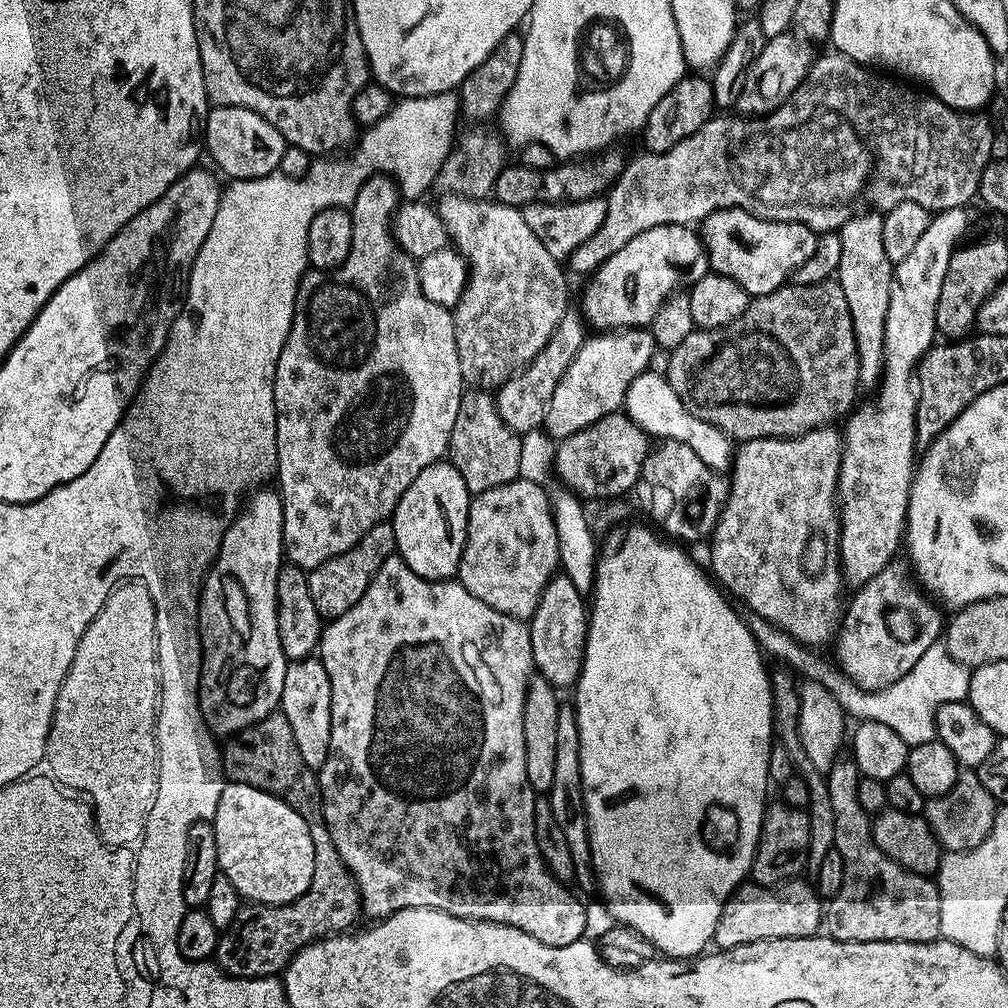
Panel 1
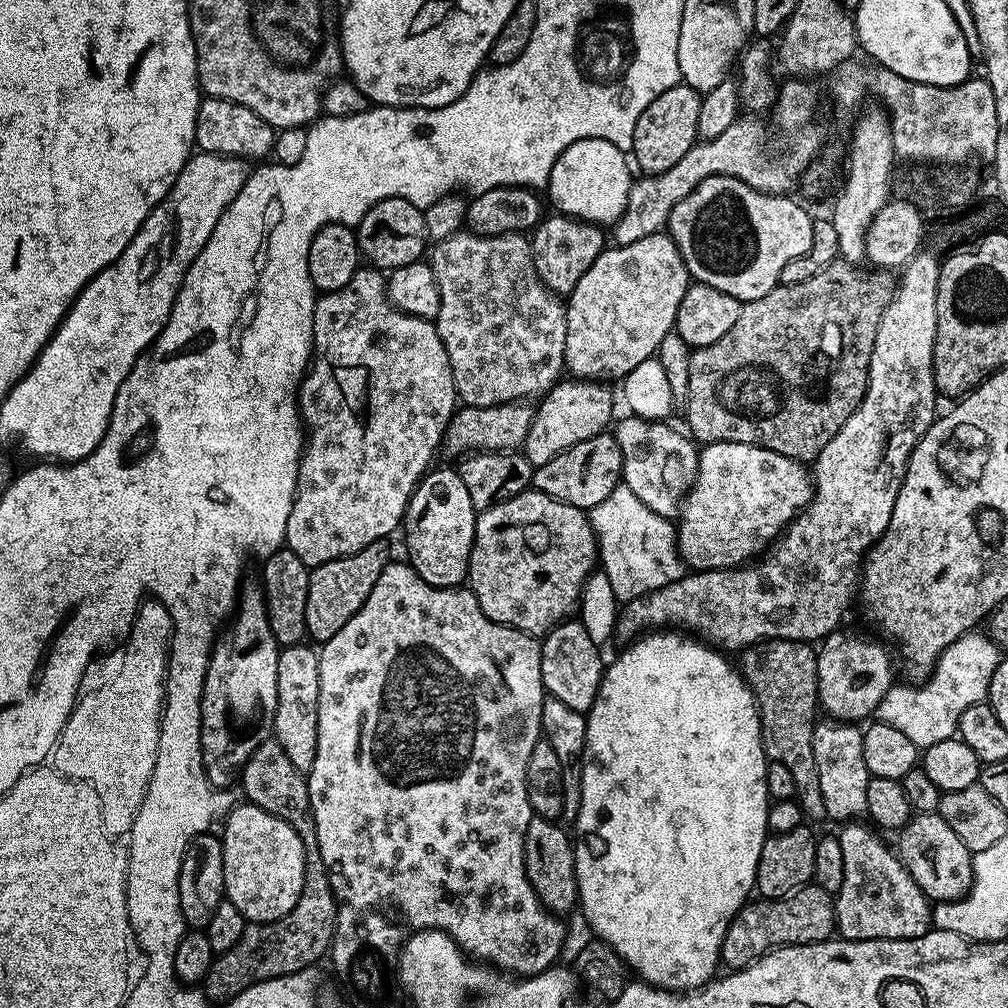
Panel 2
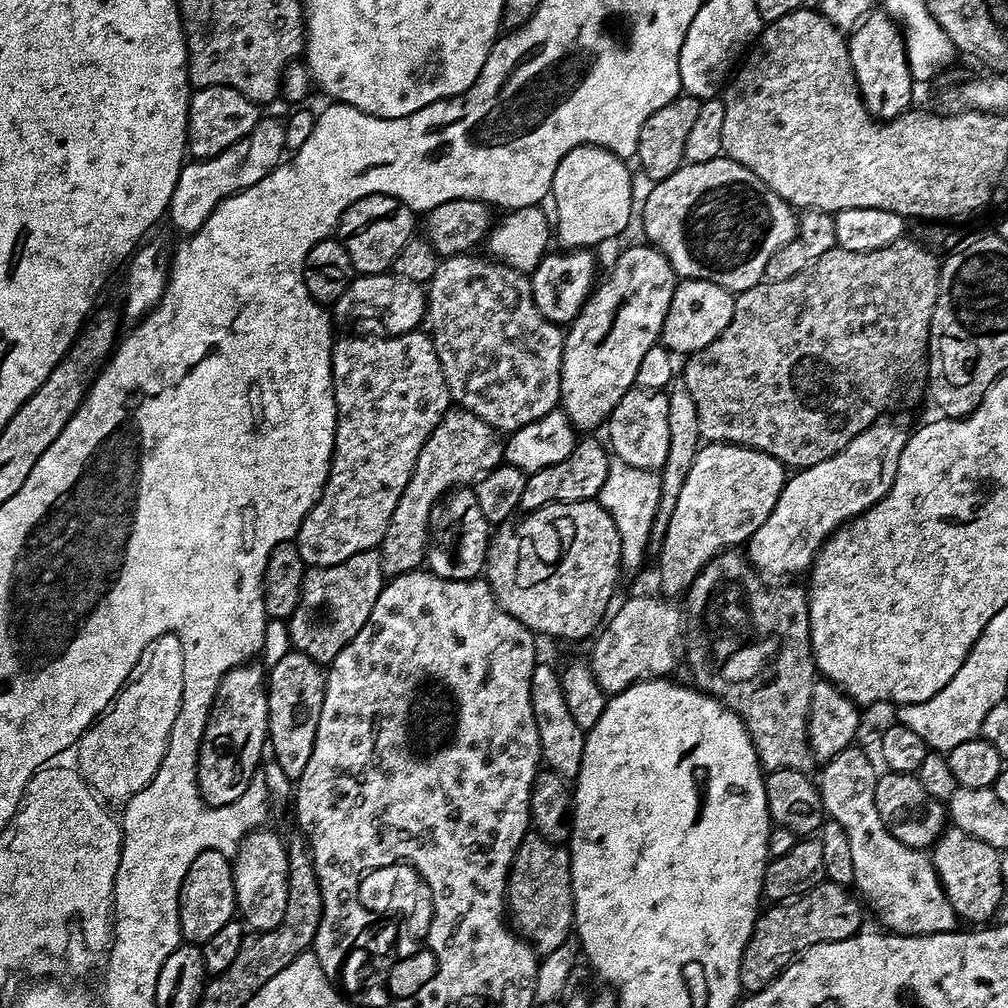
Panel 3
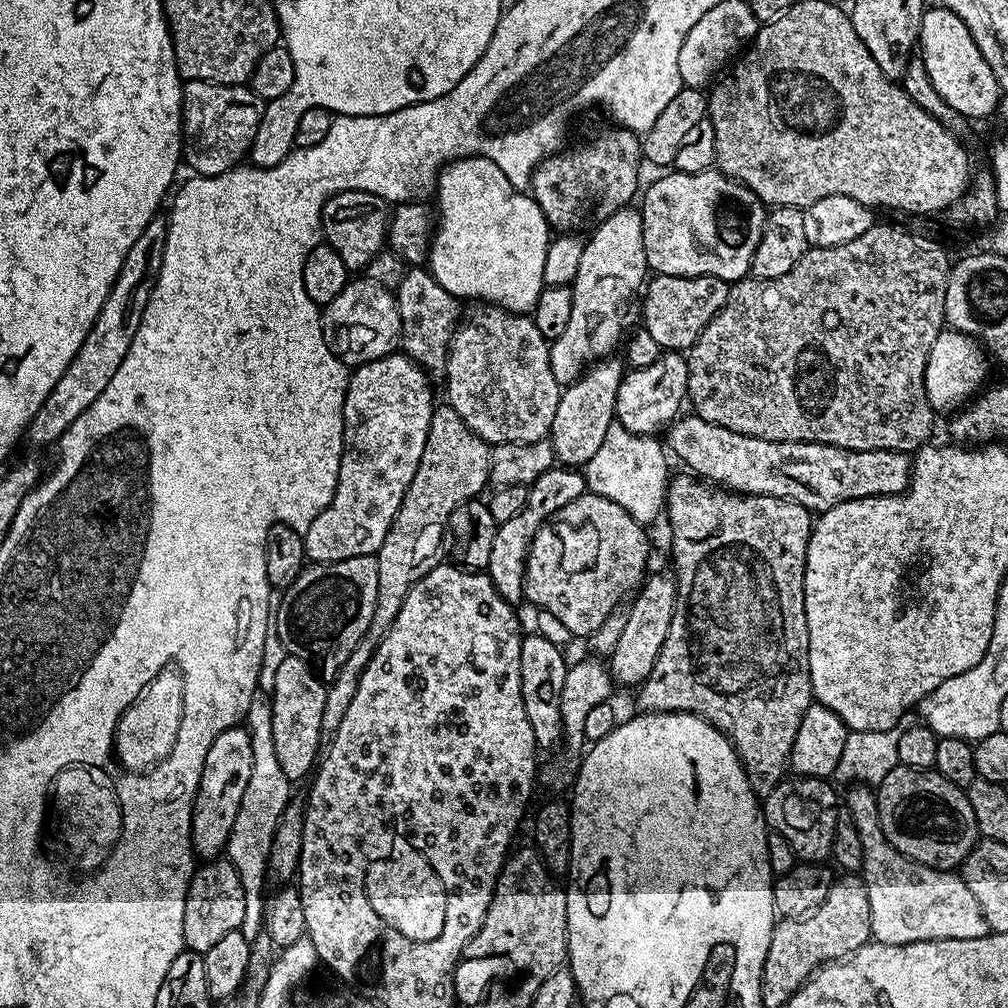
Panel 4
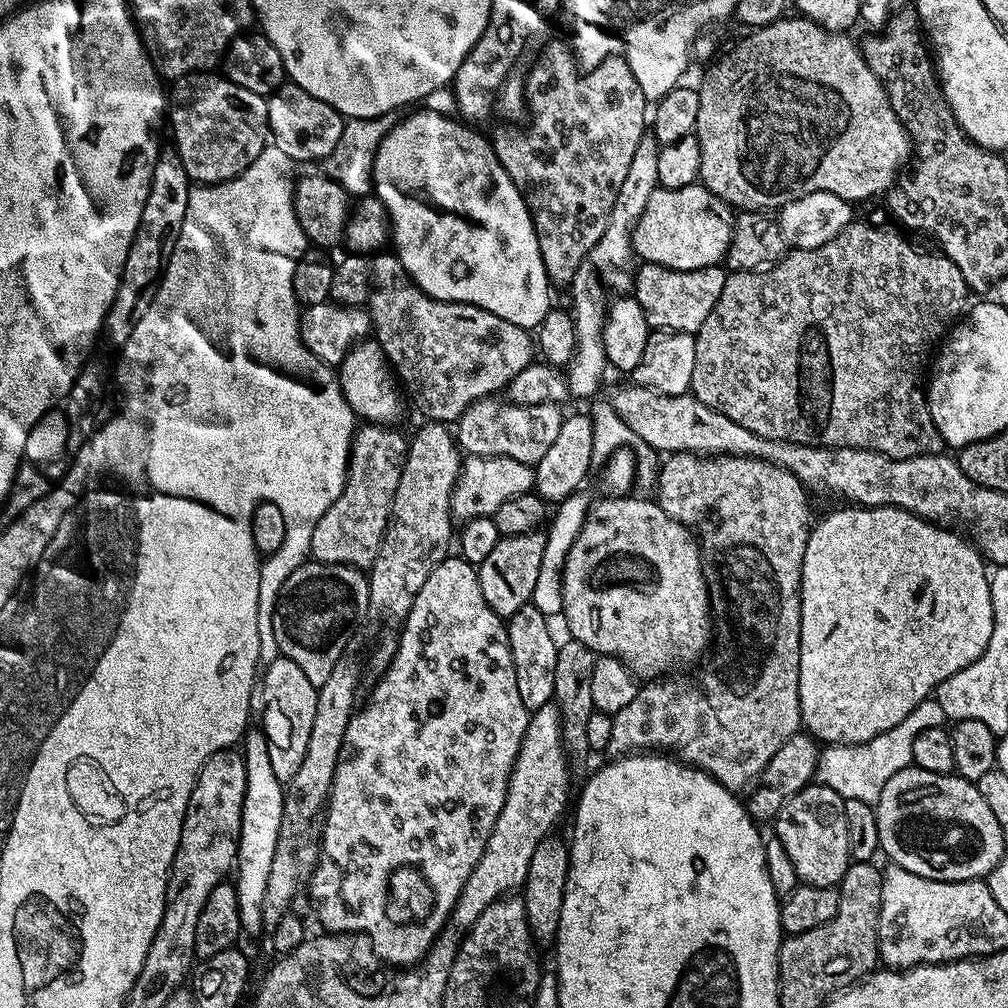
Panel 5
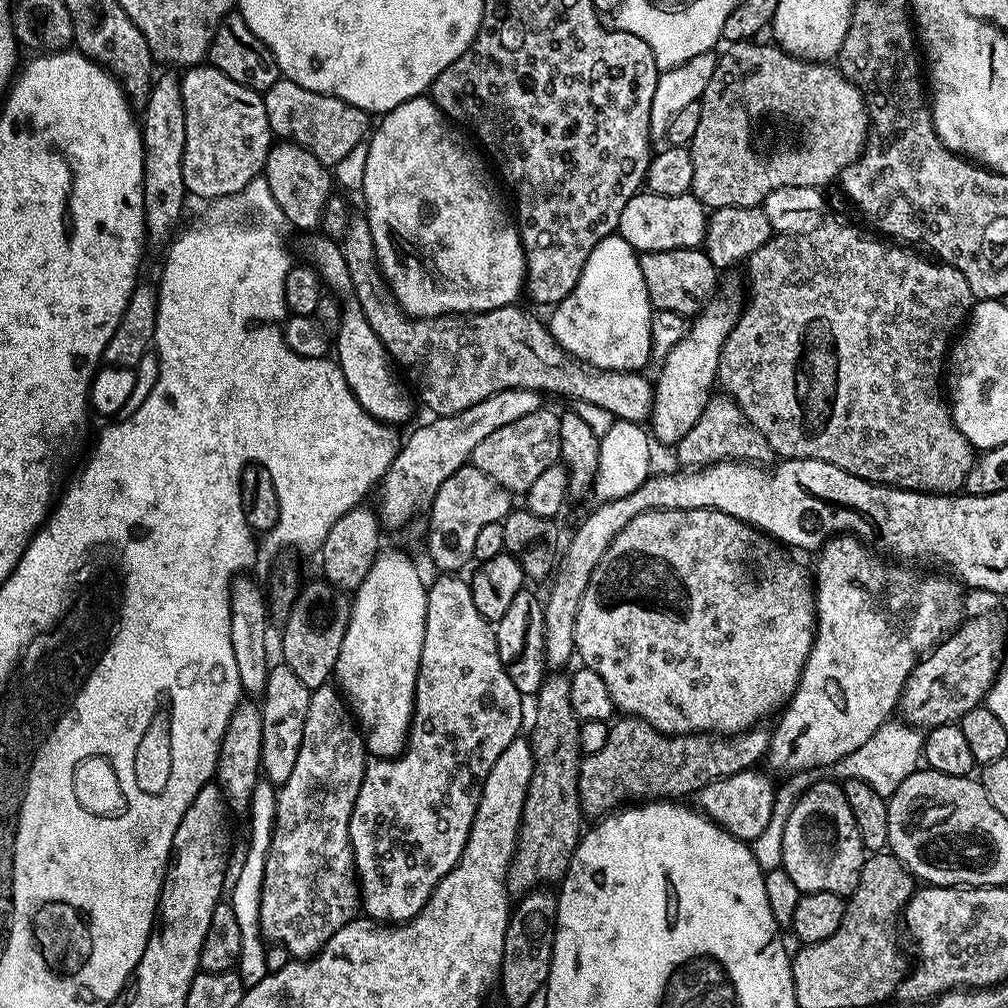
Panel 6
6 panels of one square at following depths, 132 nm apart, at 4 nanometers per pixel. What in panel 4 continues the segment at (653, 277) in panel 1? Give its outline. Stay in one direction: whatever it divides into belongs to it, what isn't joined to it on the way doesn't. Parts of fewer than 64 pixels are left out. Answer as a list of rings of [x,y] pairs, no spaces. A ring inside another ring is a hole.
[[[605,358],[561,391],[550,433],[552,449],[561,465],[583,469],[605,441],[606,430],[616,419],[618,386],[626,371],[620,364],[616,358]]]

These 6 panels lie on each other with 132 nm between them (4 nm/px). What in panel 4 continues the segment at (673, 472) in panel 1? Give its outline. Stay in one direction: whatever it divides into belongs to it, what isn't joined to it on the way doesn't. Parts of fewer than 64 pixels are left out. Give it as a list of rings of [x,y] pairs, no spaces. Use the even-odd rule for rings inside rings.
[[[668,350],[658,357],[654,362],[650,362],[650,366],[642,366],[641,368],[633,368],[631,370],[625,371],[622,382],[618,386],[618,398],[616,399],[616,419],[615,421],[621,424],[626,430],[636,436],[646,436],[651,437],[653,434],[656,434],[661,428],[661,430],[667,429],[671,425],[672,421],[677,419],[681,415],[682,409],[680,407],[685,407],[686,397],[688,395],[688,361],[679,351]]]

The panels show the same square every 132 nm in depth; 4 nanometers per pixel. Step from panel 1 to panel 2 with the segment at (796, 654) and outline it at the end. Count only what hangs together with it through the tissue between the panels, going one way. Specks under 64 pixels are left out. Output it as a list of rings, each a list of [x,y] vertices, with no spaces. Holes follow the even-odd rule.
[[[980,630],[970,631],[944,648],[929,679],[915,686],[907,683],[893,686],[886,698],[878,702],[875,719],[906,734],[906,738],[910,738],[920,750],[934,746],[934,742],[953,739],[962,714],[970,710],[970,706],[985,703],[990,678],[994,678],[994,670],[998,670],[1001,659],[1000,648],[991,636]]]

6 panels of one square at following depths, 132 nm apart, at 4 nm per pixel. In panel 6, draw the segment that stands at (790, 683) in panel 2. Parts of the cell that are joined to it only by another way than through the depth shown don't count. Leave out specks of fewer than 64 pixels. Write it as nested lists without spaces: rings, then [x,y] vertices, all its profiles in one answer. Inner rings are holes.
[[[713,398],[704,407],[699,422],[675,445],[674,452],[684,466],[707,466],[717,464],[720,460],[739,458],[745,462],[767,465],[768,459],[773,459],[774,453],[768,440],[758,432],[747,418],[735,400],[731,398]],[[624,714],[619,718],[620,721],[617,719],[609,727],[606,746],[602,746],[598,754],[587,754],[580,761],[578,794],[585,817],[603,818],[629,802],[691,797],[700,792],[702,786],[710,786],[710,782],[756,768],[759,760],[761,763],[768,755],[770,732],[764,726],[738,732],[735,736],[707,732],[674,736],[660,732],[637,716]]]

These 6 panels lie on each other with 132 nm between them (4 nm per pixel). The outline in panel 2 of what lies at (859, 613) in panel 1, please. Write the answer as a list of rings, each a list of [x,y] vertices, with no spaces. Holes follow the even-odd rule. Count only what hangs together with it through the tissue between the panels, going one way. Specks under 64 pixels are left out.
[[[837,630],[825,636],[816,654],[816,699],[825,717],[845,722],[867,721],[894,686],[892,656],[872,636]]]

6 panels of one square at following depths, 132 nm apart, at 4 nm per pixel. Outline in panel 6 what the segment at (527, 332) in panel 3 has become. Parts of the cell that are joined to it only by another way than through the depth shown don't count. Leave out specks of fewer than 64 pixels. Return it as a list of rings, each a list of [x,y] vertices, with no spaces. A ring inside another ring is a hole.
[[[541,410],[534,414],[526,414],[526,418],[518,418],[518,422],[510,422],[510,426],[502,426],[502,430],[494,430],[490,438],[482,438],[478,446],[474,446],[471,467],[482,470],[498,486],[507,492],[523,494],[542,474],[542,470],[560,460],[560,418],[554,411]]]

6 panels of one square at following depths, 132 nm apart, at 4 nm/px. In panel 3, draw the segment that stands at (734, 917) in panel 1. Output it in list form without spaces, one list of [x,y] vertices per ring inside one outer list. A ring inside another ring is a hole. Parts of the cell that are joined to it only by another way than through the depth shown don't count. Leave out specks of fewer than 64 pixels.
[[[825,882],[814,886],[805,896],[773,903],[768,909],[765,907],[756,917],[756,928],[742,958],[740,983],[743,991],[748,994],[761,992],[810,946],[857,935],[862,928],[864,912],[860,909],[861,901],[848,891],[843,884]]]

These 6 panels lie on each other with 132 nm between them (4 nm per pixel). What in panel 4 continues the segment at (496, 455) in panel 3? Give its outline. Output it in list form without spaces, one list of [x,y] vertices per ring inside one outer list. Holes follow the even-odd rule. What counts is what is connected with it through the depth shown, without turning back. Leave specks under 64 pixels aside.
[[[440,402],[433,407],[426,450],[422,450],[422,462],[418,462],[414,482],[410,482],[402,498],[402,506],[398,506],[398,514],[380,551],[375,555],[378,566],[378,598],[374,606],[374,618],[370,618],[366,634],[358,642],[358,646],[354,646],[350,658],[346,658],[346,662],[326,688],[326,706],[322,710],[322,730],[325,737],[332,737],[342,723],[342,717],[354,698],[354,690],[358,690],[362,670],[366,670],[394,618],[398,618],[398,610],[402,610],[406,594],[410,594],[410,590],[422,577],[441,564],[440,543],[446,540],[446,529],[454,510],[458,510],[458,506],[468,500],[477,499],[481,495],[480,491],[489,487],[489,455],[489,444],[478,438],[478,434],[474,434],[470,426],[466,426],[466,422],[458,418],[458,414],[448,403]]]

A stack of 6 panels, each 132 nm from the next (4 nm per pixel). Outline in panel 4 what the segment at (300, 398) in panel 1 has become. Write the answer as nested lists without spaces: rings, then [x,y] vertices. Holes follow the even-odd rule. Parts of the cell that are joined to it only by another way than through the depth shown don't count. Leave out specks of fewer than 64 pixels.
[[[403,354],[383,356],[369,364],[359,365],[349,375],[348,389],[344,395],[344,453],[340,455],[338,482],[334,490],[334,498],[330,498],[328,505],[321,512],[318,512],[313,520],[310,520],[310,530],[302,533],[304,537],[304,554],[309,561],[317,564],[329,564],[330,562],[345,560],[346,558],[375,556],[380,551],[382,542],[386,538],[386,534],[398,514],[398,506],[402,506],[402,498],[406,494],[410,482],[414,482],[414,473],[418,471],[418,462],[422,462],[422,450],[426,450],[426,438],[430,430],[430,418],[432,417],[434,407],[432,388],[428,385],[428,380],[430,380],[429,373],[425,372],[420,365],[415,364],[412,359]]]

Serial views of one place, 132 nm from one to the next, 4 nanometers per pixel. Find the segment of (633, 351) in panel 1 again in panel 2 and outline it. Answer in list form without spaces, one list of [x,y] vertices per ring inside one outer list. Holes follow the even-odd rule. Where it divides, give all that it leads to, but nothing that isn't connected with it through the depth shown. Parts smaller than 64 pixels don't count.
[[[564,378],[544,393],[535,405],[530,434],[526,434],[522,445],[524,456],[533,469],[546,466],[550,458],[570,450],[570,446],[578,442],[586,442],[586,438],[594,438],[613,423],[612,392],[604,384],[607,383],[596,378]]]

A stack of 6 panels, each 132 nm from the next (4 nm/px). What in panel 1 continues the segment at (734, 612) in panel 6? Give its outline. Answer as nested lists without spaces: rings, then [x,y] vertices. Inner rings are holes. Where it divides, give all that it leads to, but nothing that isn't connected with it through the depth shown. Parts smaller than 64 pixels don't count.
[[[512,480],[494,490],[477,492],[471,497],[458,579],[462,586],[466,586],[466,590],[470,590],[470,594],[474,594],[474,598],[486,602],[486,606],[494,606],[494,610],[502,614],[513,616],[515,620],[527,622],[532,619],[542,592],[560,567],[558,534],[544,484]]]

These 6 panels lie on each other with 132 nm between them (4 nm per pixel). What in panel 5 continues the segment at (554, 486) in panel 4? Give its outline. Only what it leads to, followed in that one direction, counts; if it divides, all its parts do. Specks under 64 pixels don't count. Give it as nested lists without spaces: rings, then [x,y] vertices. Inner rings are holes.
[[[540,530],[523,532],[517,536],[501,535],[498,546],[494,546],[494,550],[487,556],[486,562],[478,565],[482,598],[486,598],[486,606],[490,606],[490,610],[494,610],[494,614],[507,618],[518,614],[518,610],[522,610],[522,606],[532,603],[534,586],[538,582],[538,570],[542,570],[542,550],[546,550],[547,541],[547,535]]]

